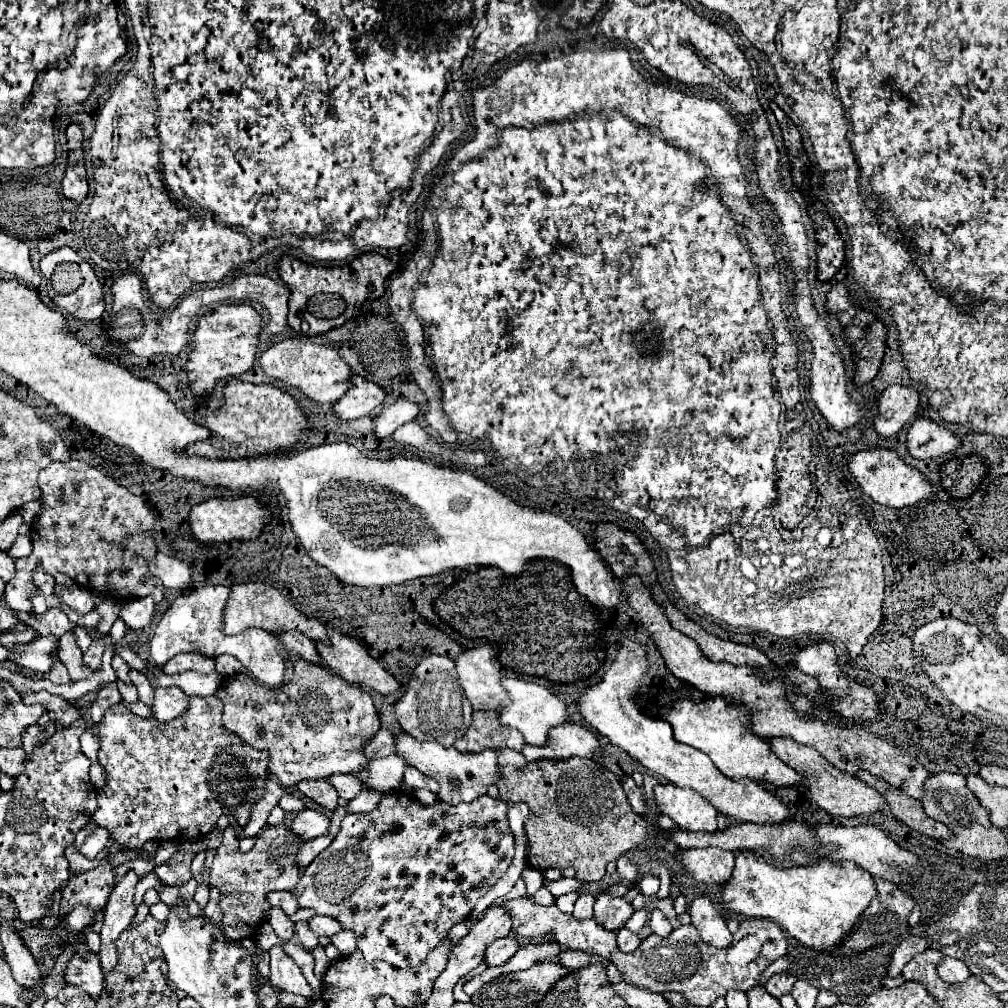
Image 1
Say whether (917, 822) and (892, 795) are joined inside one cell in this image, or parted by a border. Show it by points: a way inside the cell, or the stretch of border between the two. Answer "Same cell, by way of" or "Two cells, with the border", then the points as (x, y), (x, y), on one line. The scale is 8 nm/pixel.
Same cell, by way of (900, 812)

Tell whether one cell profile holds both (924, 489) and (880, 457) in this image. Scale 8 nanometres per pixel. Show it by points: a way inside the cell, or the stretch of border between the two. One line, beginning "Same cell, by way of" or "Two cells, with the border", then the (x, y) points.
Same cell, by way of (905, 470)

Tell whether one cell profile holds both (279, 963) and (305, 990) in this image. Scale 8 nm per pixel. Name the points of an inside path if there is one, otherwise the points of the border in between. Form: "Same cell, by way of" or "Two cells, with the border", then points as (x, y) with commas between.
Same cell, by way of (289, 980)

